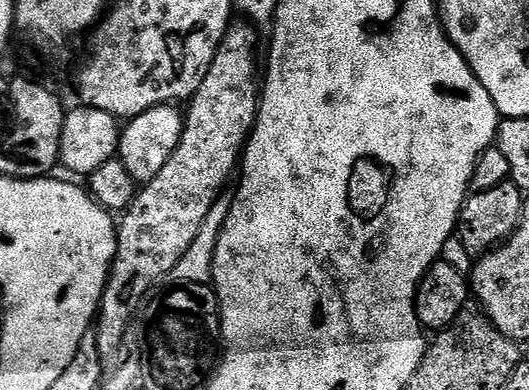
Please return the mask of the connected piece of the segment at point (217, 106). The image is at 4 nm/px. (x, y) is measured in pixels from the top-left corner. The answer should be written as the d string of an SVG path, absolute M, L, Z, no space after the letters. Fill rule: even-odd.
M233 23L227 28L227 34L219 45L217 55L201 87L192 95L186 106L183 134L173 155L169 155L169 163L161 167L161 175L157 175L157 179L146 182L136 192L131 206L123 210L118 218L115 262L111 265L111 273L107 277L101 308L97 314L96 337L104 366L114 366L120 360L118 359L119 352L123 349L123 340L126 339L127 328L131 325L131 309L144 304L145 298L156 288L154 285L162 277L170 278L181 255L185 255L185 251L189 251L189 247L193 244L193 239L197 239L197 231L201 231L201 223L205 223L205 215L209 215L215 200L226 190L223 188L226 187L231 172L233 172L232 177L236 172L235 164L238 161L240 164L244 156L247 138L251 136L255 127L255 115L261 108L261 89L257 84L257 77L255 81L255 32L257 29L254 24L242 24Z

